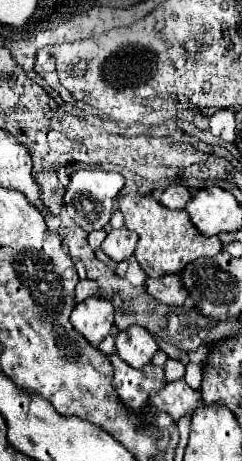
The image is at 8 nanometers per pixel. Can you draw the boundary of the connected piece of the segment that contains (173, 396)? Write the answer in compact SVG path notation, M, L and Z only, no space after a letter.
M177 379L177 381L169 381L163 385L163 389L159 391L151 391L149 395L151 403L159 409L159 411L167 411L175 421L179 421L179 417L193 413L197 407L203 405L203 399L199 395L199 391L193 391L185 379Z

